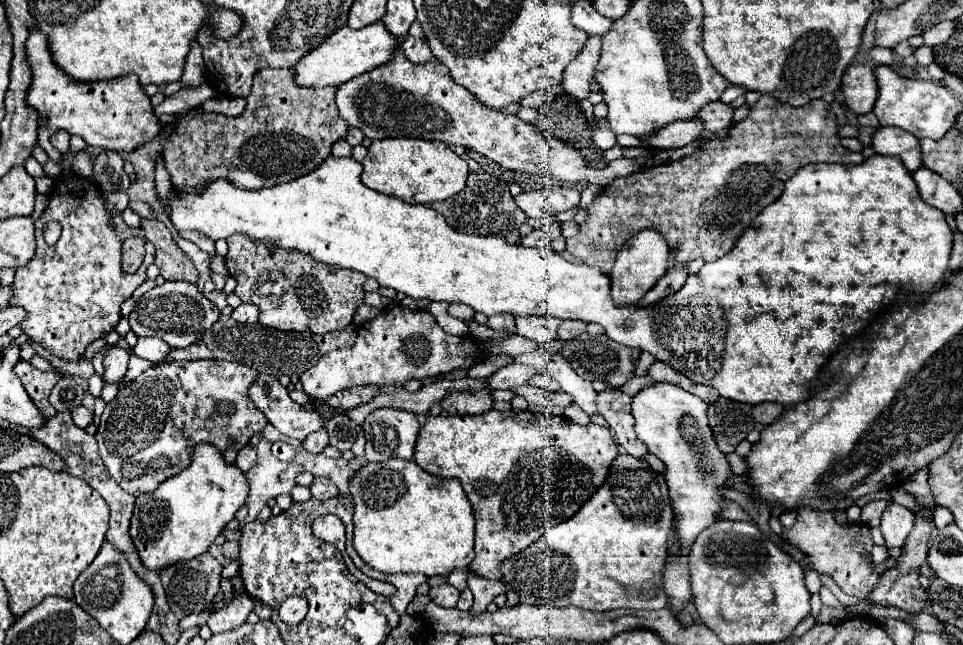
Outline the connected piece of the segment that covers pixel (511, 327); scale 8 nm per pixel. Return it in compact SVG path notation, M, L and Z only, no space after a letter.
M495 315L495 317L489 317L489 327L495 329L495 331L505 331L505 333L517 333L517 327L515 327L515 317L513 315Z

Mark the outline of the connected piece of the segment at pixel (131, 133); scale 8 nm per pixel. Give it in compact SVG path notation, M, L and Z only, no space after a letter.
M41 31L31 33L25 47L31 69L35 73L35 81L31 83L29 93L31 107L39 109L39 115L49 117L47 127L39 127L39 145L52 161L61 162L60 152L50 144L51 135L59 129L65 129L69 135L83 137L87 145L113 151L135 151L137 147L159 135L159 119L135 73L111 81L77 83L69 81L69 77L63 77L63 73L55 69L55 63L51 61L51 53L47 49L47 37Z

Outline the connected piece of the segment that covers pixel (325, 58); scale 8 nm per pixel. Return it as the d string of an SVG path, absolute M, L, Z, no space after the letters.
M383 21L371 23L363 29L343 27L337 33L333 33L323 45L313 49L307 57L303 57L303 61L295 65L295 81L307 87L341 85L343 81L349 81L351 77L357 77L365 71L373 71L375 67L389 63L397 47L395 43L397 43L395 35L385 27Z

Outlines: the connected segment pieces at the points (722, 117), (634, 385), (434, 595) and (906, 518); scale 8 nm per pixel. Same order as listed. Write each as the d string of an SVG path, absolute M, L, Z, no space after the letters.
M717 101L717 103L711 103L711 105L705 105L703 107L703 113L699 115L699 119L705 121L707 129L717 133L717 131L723 131L723 129L729 129L733 125L733 107L723 103L723 101Z
M645 375L645 377L633 377L633 379L629 379L623 387L619 387L623 393L627 393L627 395L635 395L643 385L649 385L649 383L655 383L649 375Z
M441 583L441 585L429 589L429 597L431 597L431 601L435 601L441 607L457 607L459 591L455 587L451 587L449 583Z
M891 503L883 517L881 517L881 533L885 537L885 545L891 547L903 547L903 543L907 541L909 533L915 527L915 513L911 513L907 507Z

